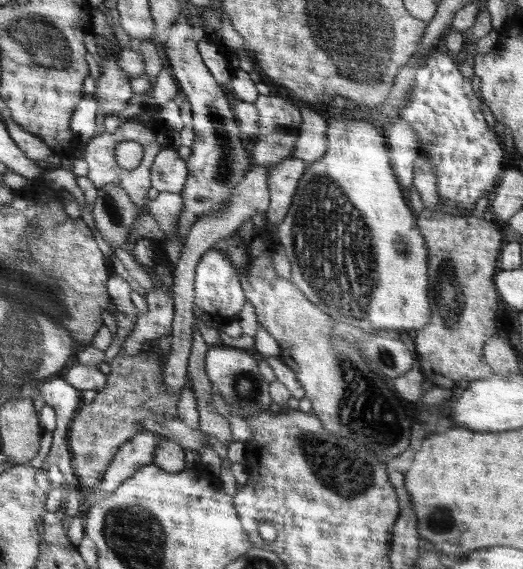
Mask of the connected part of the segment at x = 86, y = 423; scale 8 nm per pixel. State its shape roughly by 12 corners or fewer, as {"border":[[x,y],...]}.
{"border":[[155,342],[119,351],[67,442],[84,497],[142,419],[178,417]]}

